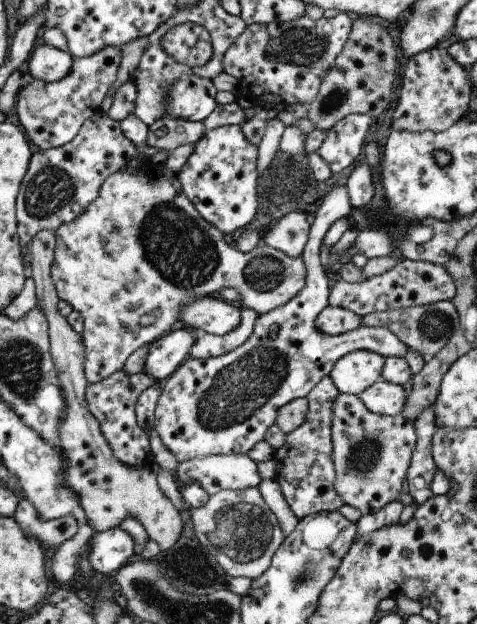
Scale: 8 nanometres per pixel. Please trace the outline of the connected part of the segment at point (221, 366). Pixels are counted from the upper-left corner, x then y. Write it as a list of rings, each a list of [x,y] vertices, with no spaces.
[[[334,185],[323,197],[311,222],[309,238],[301,253],[306,266],[305,286],[299,293],[277,309],[261,314],[257,320],[254,334],[241,347],[222,356],[206,360],[189,359],[175,373],[163,382],[162,394],[156,409],[155,431],[163,443],[182,461],[219,454],[248,454],[257,443],[266,439],[266,433],[274,426],[279,410],[291,400],[306,397],[307,394],[325,378],[334,363],[352,351],[367,350],[378,353],[384,358],[403,358],[408,347],[384,327],[359,325],[348,332],[328,336],[319,331],[315,321],[318,313],[328,305],[328,291],[332,276],[327,275],[320,261],[320,245],[329,226],[338,219],[347,217],[350,212],[348,191],[344,185]]]

